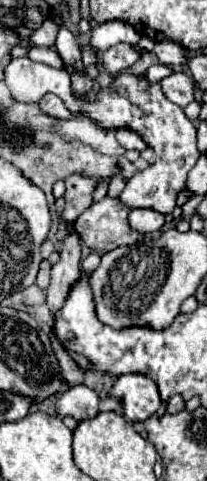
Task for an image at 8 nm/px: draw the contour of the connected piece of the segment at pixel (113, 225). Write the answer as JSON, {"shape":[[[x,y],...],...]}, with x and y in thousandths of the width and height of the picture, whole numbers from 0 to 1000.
{"shape":[[[493,412],[377,449],[357,474],[386,499],[473,524],[531,524],[570,511],[667,503],[667,482],[618,466],[618,432],[570,412]]]}

